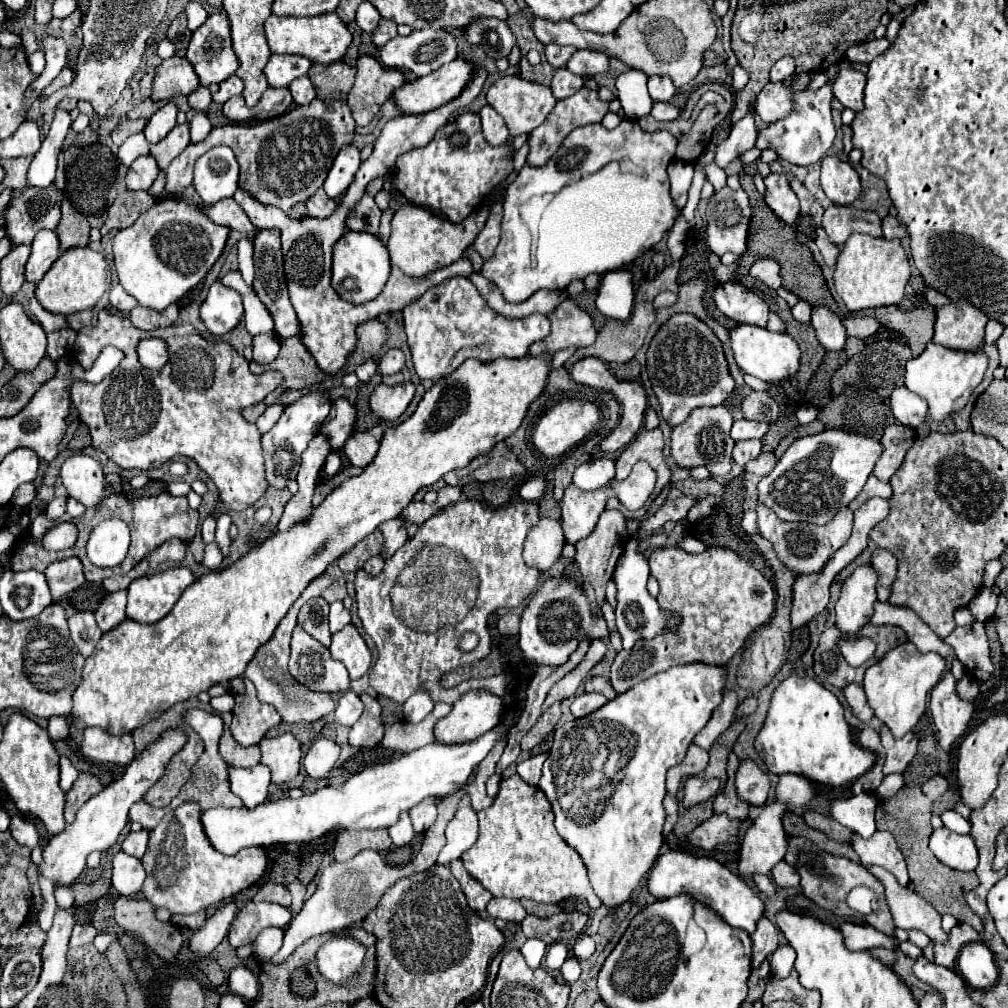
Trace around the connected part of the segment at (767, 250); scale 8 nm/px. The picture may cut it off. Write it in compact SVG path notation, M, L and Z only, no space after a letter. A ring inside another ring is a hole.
M745 173L739 175L741 177L741 185L745 189L745 193L749 195L749 201L751 201L751 207L755 211L755 217L751 219L751 233L749 233L749 245L747 245L747 253L740 259L740 268L730 278L730 282L740 283L741 278L749 273L749 270L753 263L757 259L764 257L771 257L775 259L779 265L781 265L781 279L783 279L783 287L789 289L791 293L795 293L799 299L805 299L809 301L811 305L815 305L815 271L819 271L811 259L811 251L801 245L795 237L795 231L793 227L789 225L783 225L783 221L779 221L779 217L775 217L775 213L771 213L771 209L767 209L767 203L765 199L759 195L759 191L755 189L753 185L753 179ZM807 285L807 287L805 287ZM807 289L807 291L805 291Z

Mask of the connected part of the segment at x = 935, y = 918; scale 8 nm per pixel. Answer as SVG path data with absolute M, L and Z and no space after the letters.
M867 865L865 869L883 883L885 901L889 905L895 927L919 929L937 943L947 941L947 933L941 929L941 915L931 905L927 905L927 901L919 899L919 895L909 887L899 885L889 871L883 871L877 865Z

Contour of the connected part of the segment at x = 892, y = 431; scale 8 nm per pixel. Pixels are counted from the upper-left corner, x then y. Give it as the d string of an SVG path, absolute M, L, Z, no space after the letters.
M889 425L881 437L883 453L875 463L873 475L885 483L891 481L891 477L899 471L905 453L915 441L915 431L907 429L905 425Z

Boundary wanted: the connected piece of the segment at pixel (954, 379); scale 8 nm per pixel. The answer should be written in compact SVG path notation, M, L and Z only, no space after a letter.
M931 343L919 357L907 361L905 387L911 389L913 393L919 393L927 401L929 405L927 417L931 423L939 425L967 405L973 389L983 381L985 369L987 369L987 355L983 351L963 353Z

